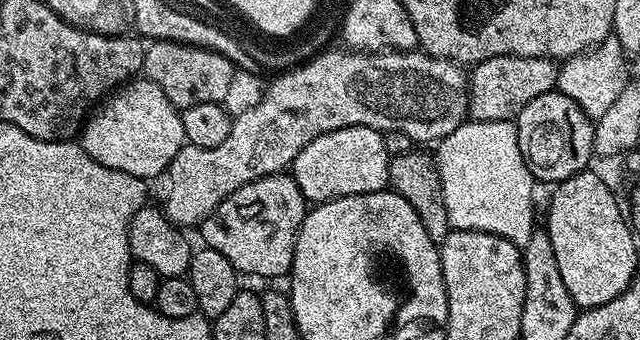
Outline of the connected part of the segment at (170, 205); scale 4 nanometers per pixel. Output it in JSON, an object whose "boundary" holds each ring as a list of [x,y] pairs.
{"boundary":[[[329,50],[321,51],[319,54],[312,56],[311,59],[305,59],[299,66],[281,71],[279,75],[277,75],[280,77],[278,77],[272,85],[269,83],[267,87],[263,89],[263,96],[261,101],[258,102],[258,106],[233,119],[230,138],[226,138],[226,142],[222,142],[222,146],[199,148],[193,144],[185,143],[184,148],[178,150],[174,162],[168,167],[166,173],[166,179],[168,179],[168,197],[165,198],[164,204],[162,203],[162,211],[168,215],[172,224],[181,230],[188,230],[191,224],[192,227],[200,225],[227,196],[234,194],[234,190],[246,186],[246,182],[254,182],[263,176],[275,176],[283,173],[285,169],[294,162],[294,158],[298,158],[302,146],[314,142],[314,138],[318,138],[323,132],[333,132],[339,128],[349,128],[350,126],[366,126],[367,128],[373,128],[376,132],[383,133],[402,130],[402,134],[410,134],[410,138],[414,142],[420,142],[420,140],[439,142],[443,140],[445,136],[451,134],[452,131],[458,129],[460,124],[469,119],[468,81],[470,76],[461,65],[454,63],[453,60],[439,60],[423,50],[413,50],[411,52],[397,52],[395,50],[386,52],[353,52],[351,50],[343,50],[344,52],[328,51]]]}

